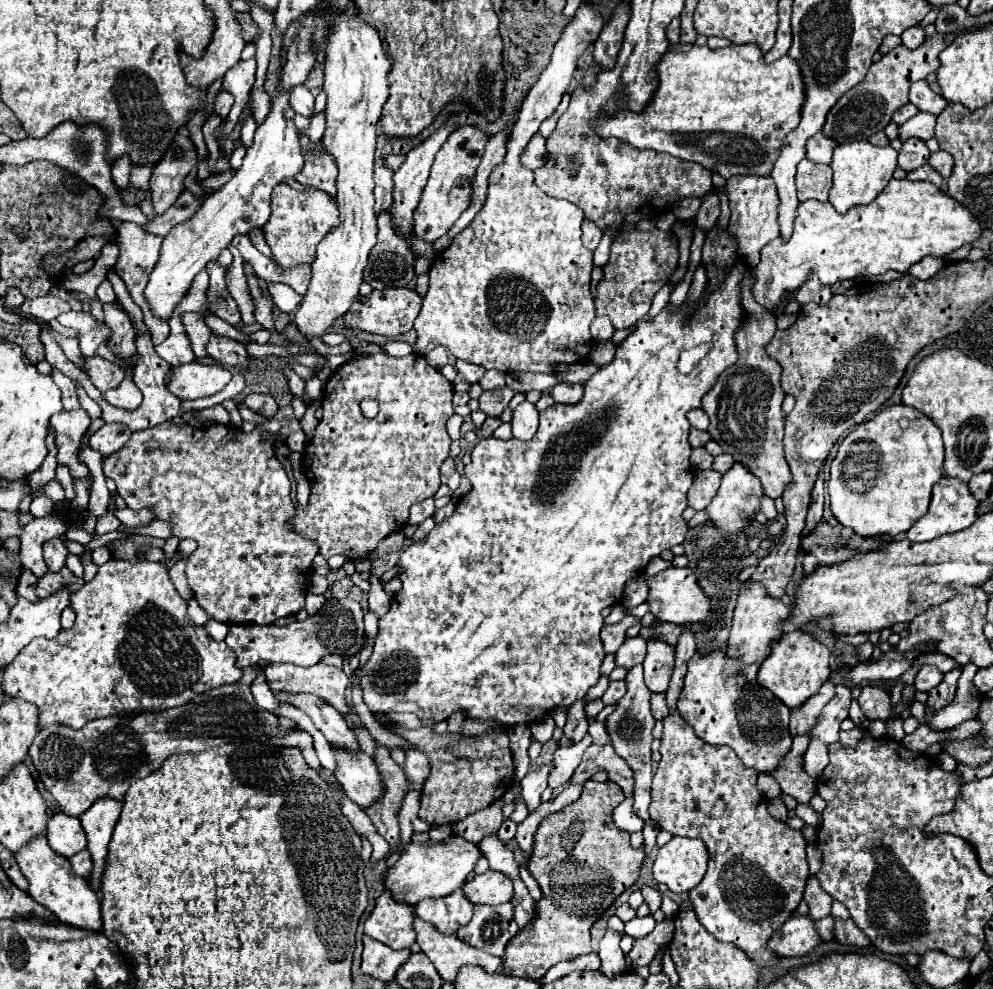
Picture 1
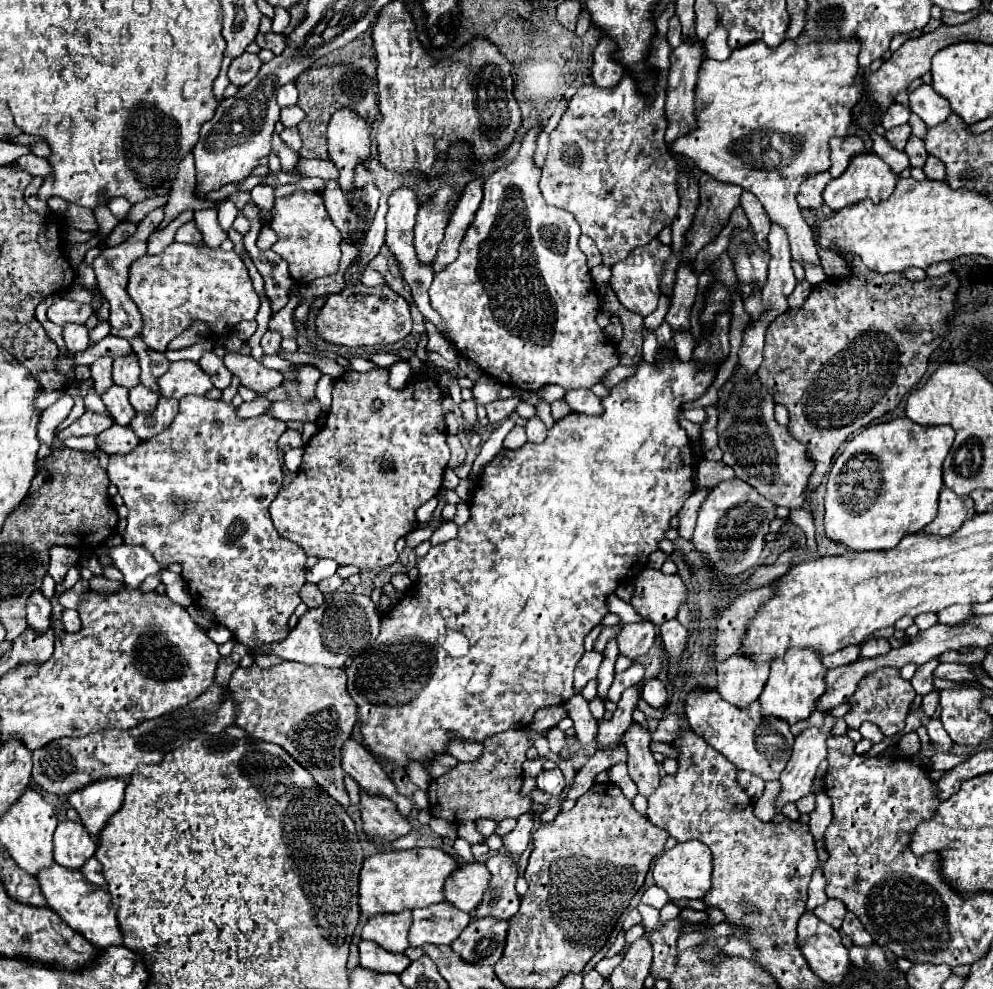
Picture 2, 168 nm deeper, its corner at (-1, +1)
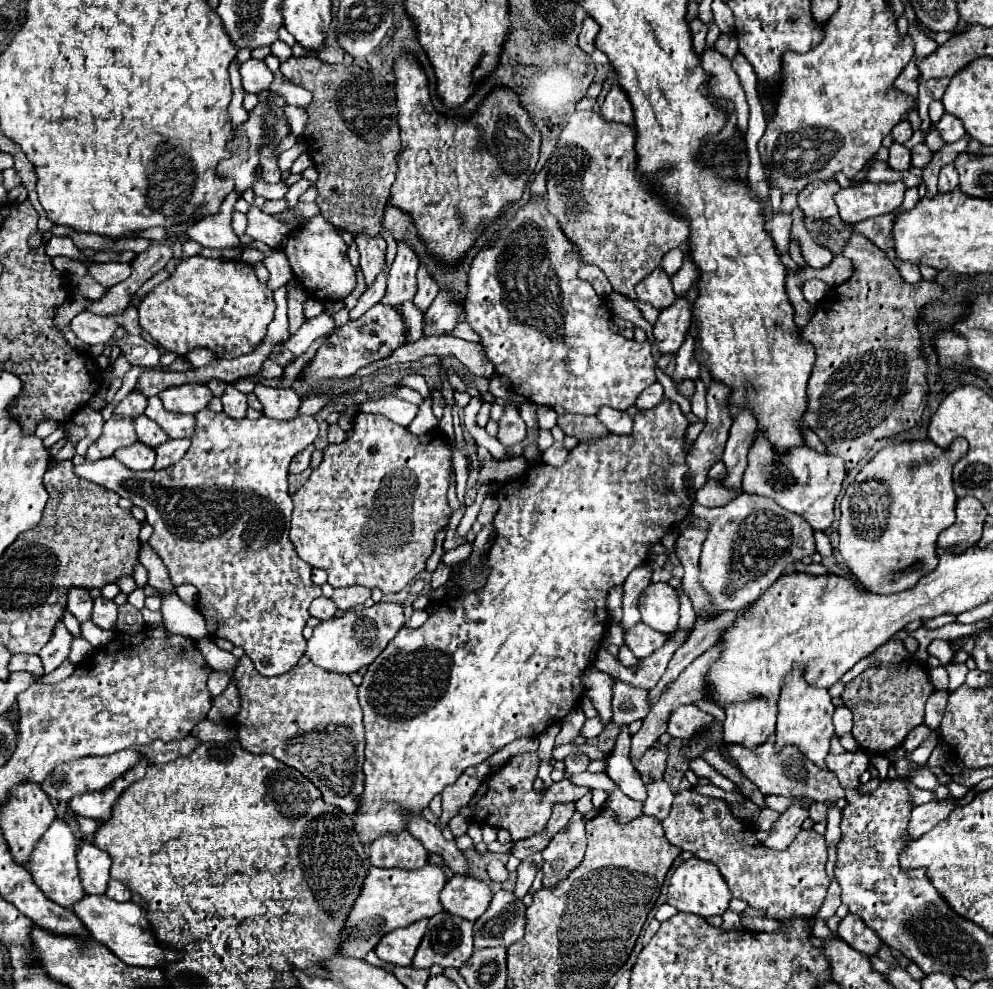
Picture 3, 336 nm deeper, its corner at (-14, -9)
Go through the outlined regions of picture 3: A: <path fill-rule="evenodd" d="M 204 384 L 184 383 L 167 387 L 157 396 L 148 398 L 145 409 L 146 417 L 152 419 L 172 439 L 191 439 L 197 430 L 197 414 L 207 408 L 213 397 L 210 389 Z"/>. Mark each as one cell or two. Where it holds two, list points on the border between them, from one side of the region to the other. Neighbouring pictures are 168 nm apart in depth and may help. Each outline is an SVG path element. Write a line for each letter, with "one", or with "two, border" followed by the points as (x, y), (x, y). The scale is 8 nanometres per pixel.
A: two, border (158, 396), (161, 404), (167, 410), (179, 413), (193, 413), (195, 415)

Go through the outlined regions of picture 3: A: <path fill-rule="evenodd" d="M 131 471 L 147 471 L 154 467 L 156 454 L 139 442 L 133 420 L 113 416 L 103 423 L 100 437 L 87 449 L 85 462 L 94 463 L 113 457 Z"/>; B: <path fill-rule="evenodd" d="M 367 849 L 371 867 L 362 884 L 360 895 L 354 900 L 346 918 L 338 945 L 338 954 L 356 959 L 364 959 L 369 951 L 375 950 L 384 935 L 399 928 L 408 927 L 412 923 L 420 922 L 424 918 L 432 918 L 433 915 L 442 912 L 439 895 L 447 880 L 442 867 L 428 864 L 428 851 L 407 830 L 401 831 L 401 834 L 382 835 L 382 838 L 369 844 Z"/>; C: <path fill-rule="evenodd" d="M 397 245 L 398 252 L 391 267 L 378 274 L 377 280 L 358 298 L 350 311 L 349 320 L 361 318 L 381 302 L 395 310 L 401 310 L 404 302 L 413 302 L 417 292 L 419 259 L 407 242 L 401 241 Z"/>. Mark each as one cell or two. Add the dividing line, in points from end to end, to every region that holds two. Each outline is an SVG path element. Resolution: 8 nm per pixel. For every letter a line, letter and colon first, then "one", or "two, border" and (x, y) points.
A: two, border (138, 442), (136, 441), (121, 447), (114, 455)
B: two, border (427, 864), (410, 870), (399, 867), (371, 866)
C: two, border (387, 270), (385, 293), (381, 297), (381, 301)

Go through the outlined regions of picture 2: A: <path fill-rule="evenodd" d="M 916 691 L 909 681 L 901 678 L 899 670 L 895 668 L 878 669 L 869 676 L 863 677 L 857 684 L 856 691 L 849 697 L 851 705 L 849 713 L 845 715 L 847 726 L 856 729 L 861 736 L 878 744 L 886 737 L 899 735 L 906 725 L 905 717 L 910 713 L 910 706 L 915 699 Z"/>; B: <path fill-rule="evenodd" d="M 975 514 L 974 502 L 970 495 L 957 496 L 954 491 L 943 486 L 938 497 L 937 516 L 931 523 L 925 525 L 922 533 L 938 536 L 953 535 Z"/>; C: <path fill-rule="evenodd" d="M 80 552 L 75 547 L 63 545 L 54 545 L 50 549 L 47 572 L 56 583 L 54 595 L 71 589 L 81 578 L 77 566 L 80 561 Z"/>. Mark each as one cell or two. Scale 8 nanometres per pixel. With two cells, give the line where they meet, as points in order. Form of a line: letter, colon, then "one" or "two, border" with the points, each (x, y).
A: two, border (858, 730), (858, 727), (868, 720), (885, 735)
B: one
C: two, border (76, 564), (73, 564), (64, 574), (65, 576), (56, 584)

